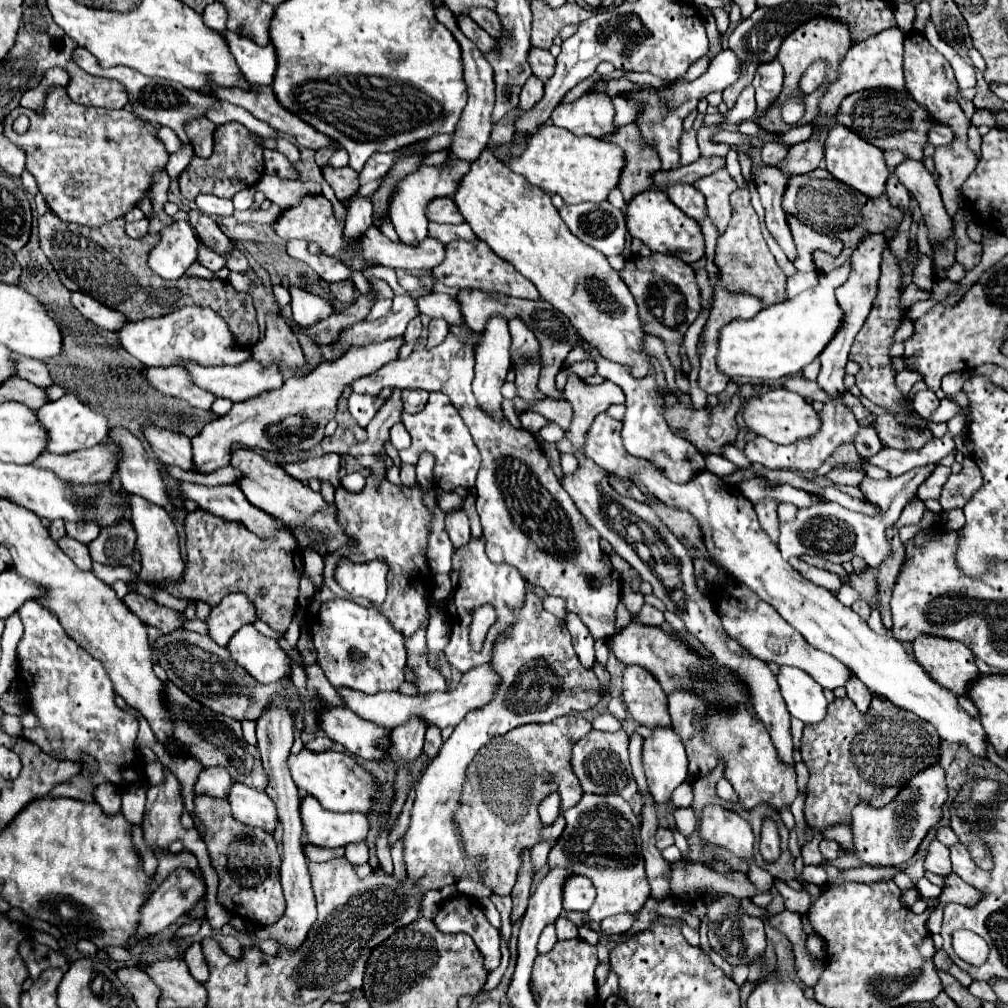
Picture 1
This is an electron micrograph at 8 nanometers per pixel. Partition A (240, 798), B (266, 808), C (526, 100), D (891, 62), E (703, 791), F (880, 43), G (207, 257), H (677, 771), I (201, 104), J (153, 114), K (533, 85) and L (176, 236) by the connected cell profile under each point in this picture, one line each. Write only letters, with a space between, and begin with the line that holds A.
A B
C K
D F
E
G
H
I J
L

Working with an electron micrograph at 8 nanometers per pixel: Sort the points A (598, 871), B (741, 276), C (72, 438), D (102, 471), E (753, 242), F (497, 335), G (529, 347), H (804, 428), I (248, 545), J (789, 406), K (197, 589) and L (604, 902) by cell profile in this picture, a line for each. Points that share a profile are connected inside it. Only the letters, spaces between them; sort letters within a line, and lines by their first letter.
A L
B E
C
D
F
G
H J
I K

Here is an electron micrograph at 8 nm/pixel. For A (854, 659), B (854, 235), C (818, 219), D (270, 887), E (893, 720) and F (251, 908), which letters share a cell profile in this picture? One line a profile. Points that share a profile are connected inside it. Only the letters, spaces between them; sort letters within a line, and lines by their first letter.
A
B C
D F
E

